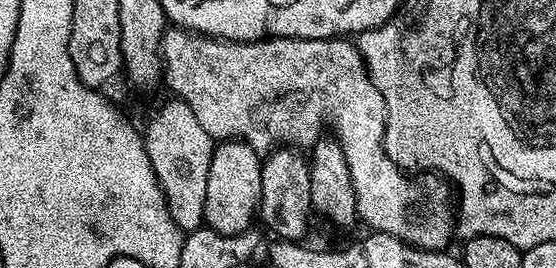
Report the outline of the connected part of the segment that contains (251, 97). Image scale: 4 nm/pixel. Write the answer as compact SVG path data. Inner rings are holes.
M168 26L163 32L163 39L159 43L159 54L163 56L163 77L162 82L167 83L167 87L178 98L183 99L184 103L193 109L194 116L197 117L198 124L202 126L209 137L215 141L226 141L229 139L242 140L248 143L253 150L260 153L270 152L280 145L294 145L299 149L310 149L321 138L319 131L323 123L331 123L334 138L341 145L345 153L345 161L349 161L349 177L353 181L353 193L355 194L355 213L361 220L368 223L372 232L380 231L386 235L397 237L403 243L410 243L413 247L419 247L422 251L441 251L448 245L451 234L454 236L457 231L457 211L453 206L453 191L442 178L439 177L416 177L408 173L403 168L398 167L383 148L383 134L387 128L387 110L385 101L381 97L381 89L373 85L371 76L367 74L367 66L363 60L363 54L359 52L358 46L354 42L350 43L350 38L336 37L333 39L280 39L278 37L260 37L253 43L242 43L232 39L217 39L202 33L192 33L186 27Z

